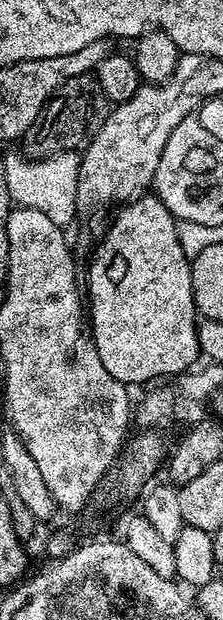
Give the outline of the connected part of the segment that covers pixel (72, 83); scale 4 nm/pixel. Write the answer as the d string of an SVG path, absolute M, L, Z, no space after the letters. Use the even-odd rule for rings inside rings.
M93 75L70 77L53 93L46 102L41 116L23 135L23 153L33 161L38 161L60 155L64 151L81 151L94 138L95 132L103 126L109 111L110 103Z

